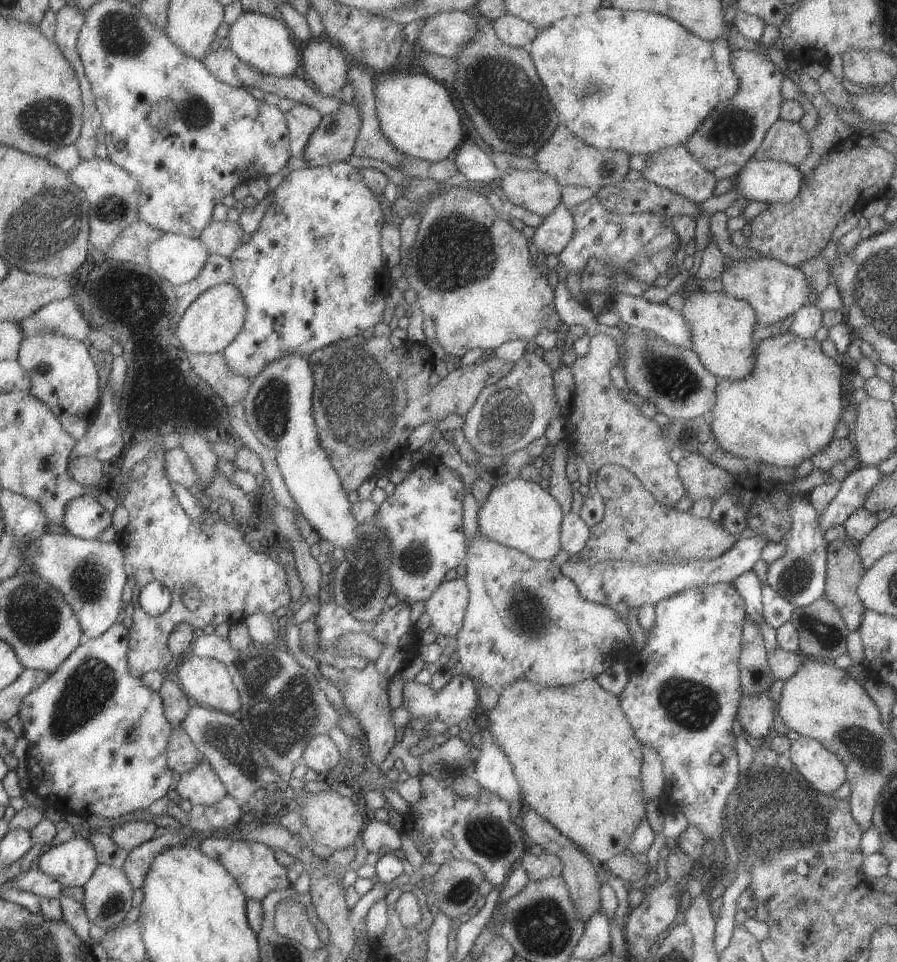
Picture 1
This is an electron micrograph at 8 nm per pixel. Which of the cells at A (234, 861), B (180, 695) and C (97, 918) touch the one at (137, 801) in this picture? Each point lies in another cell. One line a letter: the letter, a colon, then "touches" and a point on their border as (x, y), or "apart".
A: apart
B: touches (164, 711)
C: apart

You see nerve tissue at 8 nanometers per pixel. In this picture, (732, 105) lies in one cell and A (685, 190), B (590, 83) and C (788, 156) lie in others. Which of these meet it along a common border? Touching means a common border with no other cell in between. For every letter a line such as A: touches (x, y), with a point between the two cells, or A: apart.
A: touches (695, 159)
B: touches (719, 102)
C: touches (763, 135)

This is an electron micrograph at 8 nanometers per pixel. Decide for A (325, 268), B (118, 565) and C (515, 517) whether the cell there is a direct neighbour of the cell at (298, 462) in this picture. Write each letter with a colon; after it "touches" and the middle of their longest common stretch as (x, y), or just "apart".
A: touches (281, 358)
B: apart
C: apart

